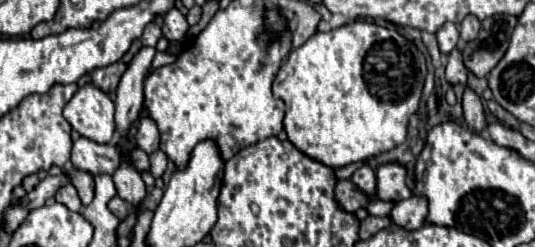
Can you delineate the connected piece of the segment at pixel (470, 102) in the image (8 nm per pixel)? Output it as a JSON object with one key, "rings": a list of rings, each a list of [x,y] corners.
{"rings":[[[465,85],[465,93],[463,93],[463,117],[469,123],[469,127],[473,131],[477,131],[477,133],[487,127],[485,111],[483,111],[483,105],[481,105],[481,97],[467,85]]]}

